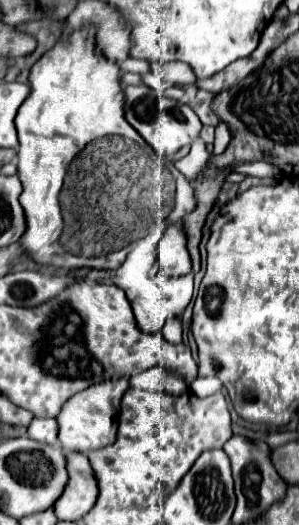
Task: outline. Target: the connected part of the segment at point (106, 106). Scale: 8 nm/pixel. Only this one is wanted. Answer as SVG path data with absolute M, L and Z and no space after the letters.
M84 26L72 32L68 42L58 42L48 50L30 70L30 96L20 106L16 116L18 128L18 178L22 182L20 204L26 214L26 232L20 238L24 254L36 264L62 266L62 268L96 268L116 270L130 250L116 250L116 254L100 254L100 258L70 256L62 244L60 234L64 222L60 218L58 194L62 190L64 174L70 162L92 140L104 136L122 136L134 140L138 146L148 144L124 120L124 90L120 82L120 66L112 60L98 56L90 42L90 28Z

